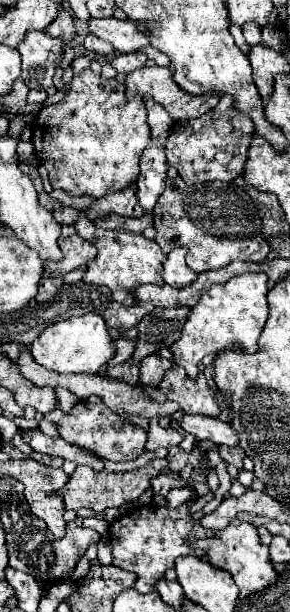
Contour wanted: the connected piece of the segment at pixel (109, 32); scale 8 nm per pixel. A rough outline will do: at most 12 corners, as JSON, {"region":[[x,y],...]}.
{"region":[[89,19],[89,33],[119,53],[151,45],[137,21]]}

